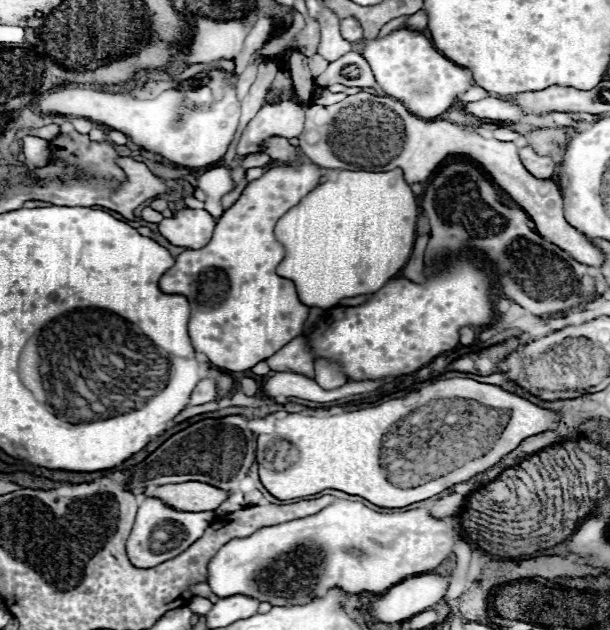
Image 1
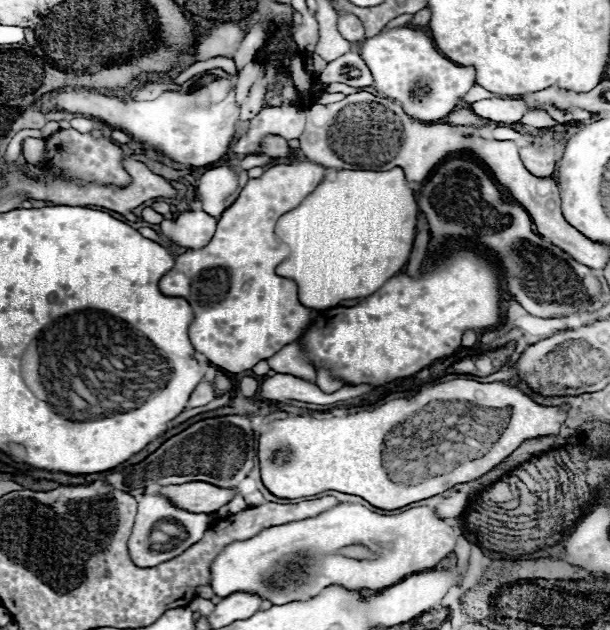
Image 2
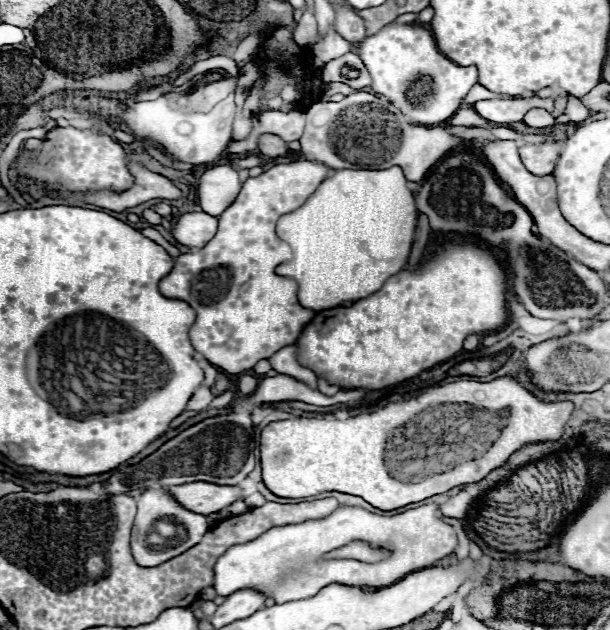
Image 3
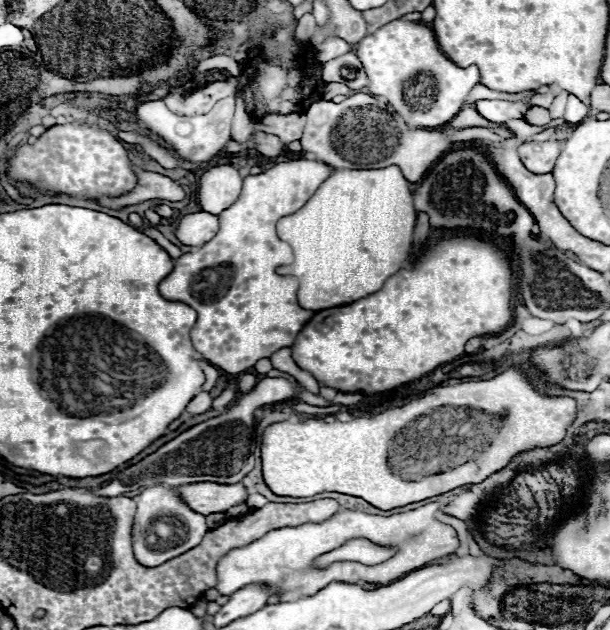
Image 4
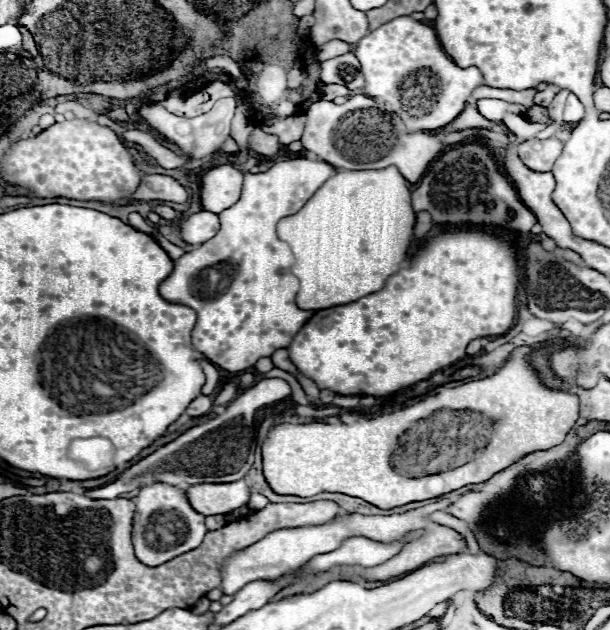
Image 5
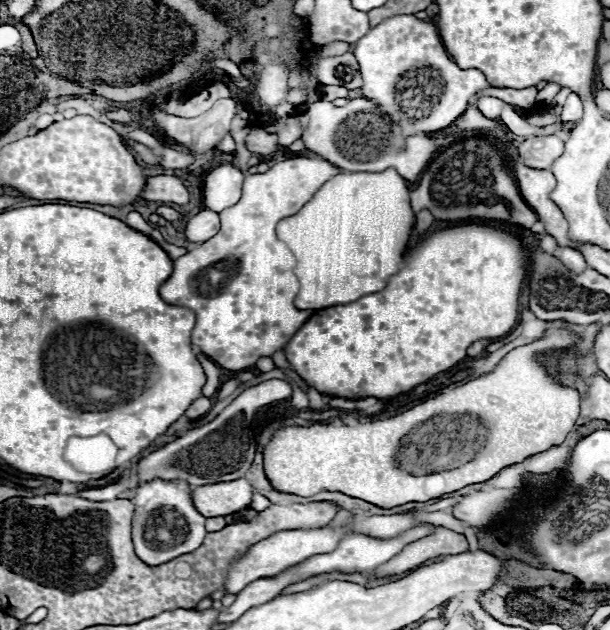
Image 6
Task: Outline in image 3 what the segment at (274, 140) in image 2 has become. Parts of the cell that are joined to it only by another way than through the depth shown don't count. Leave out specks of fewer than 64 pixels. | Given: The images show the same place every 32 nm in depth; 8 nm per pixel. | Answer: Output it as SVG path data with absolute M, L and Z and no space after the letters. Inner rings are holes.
M274 134L260 136L258 148L268 158L278 158L278 156L286 156L288 154L288 144L280 136L274 136Z

